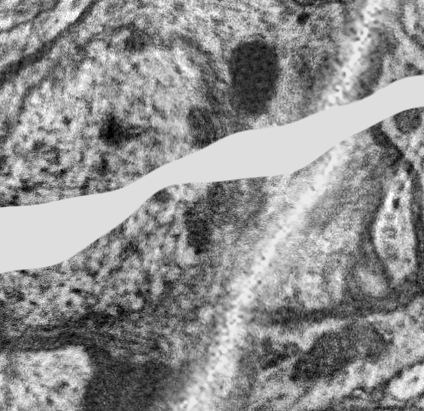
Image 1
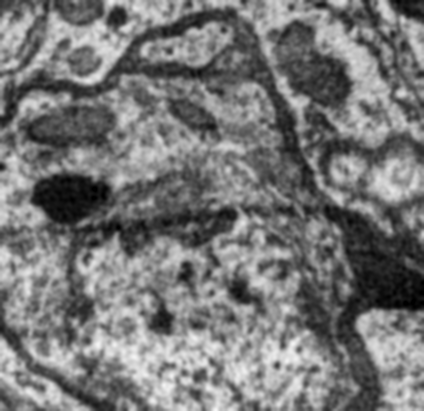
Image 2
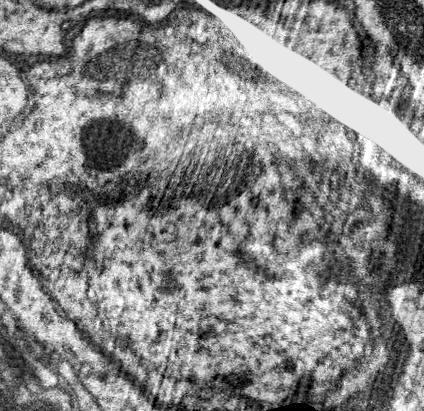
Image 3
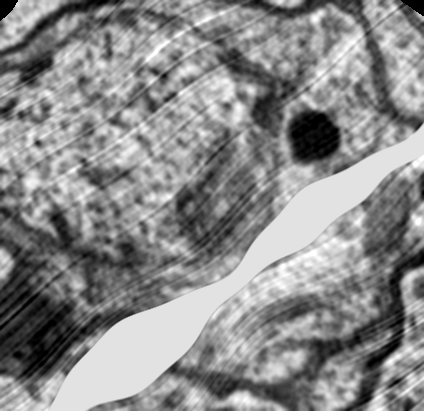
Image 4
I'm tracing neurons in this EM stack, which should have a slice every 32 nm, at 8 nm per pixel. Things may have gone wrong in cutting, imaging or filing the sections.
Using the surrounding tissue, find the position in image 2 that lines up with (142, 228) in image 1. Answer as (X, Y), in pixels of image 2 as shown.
(221, 282)

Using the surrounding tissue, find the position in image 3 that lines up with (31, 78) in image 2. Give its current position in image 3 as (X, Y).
(94, 11)

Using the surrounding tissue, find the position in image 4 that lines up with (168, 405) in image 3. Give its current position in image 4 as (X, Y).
(58, 16)

